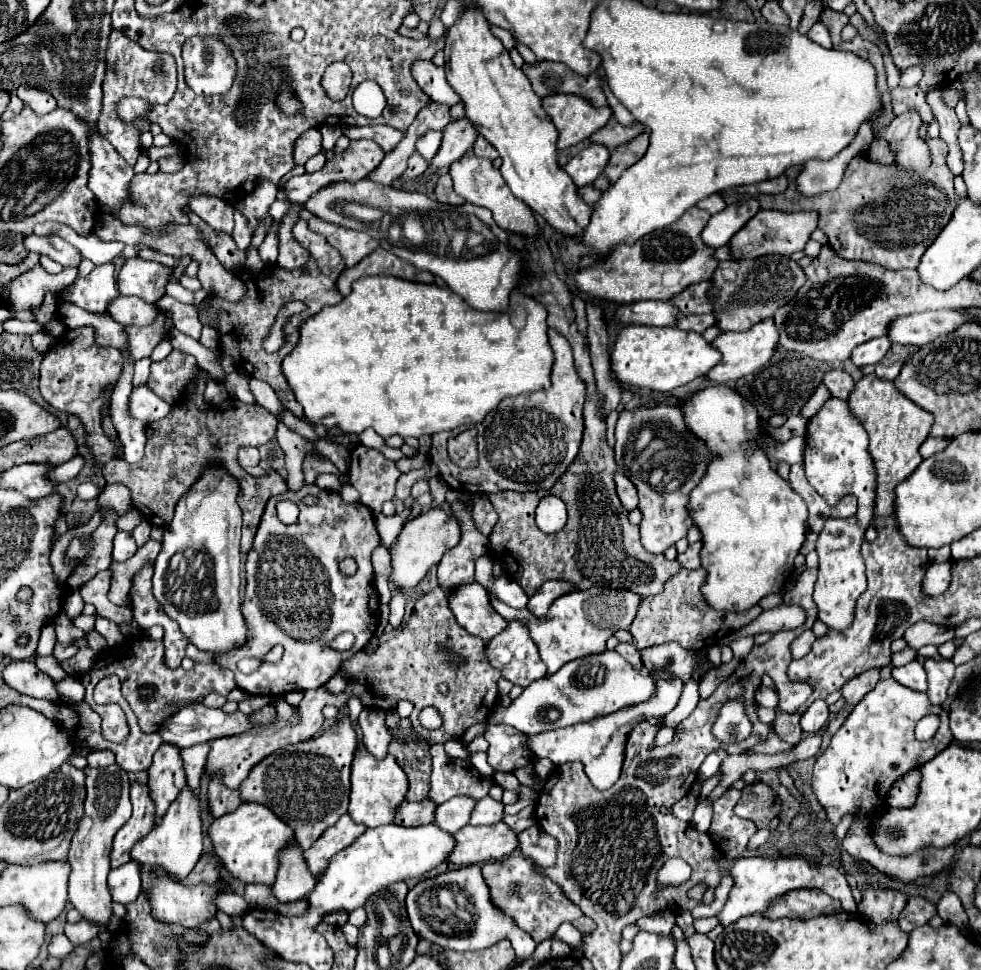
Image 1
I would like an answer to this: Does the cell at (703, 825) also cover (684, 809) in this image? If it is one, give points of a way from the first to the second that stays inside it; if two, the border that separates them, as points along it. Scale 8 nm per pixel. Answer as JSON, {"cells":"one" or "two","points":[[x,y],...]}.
{"cells":"two","points":[[690,823],[690,820],[694,815],[694,810],[696,809],[697,798]]}

